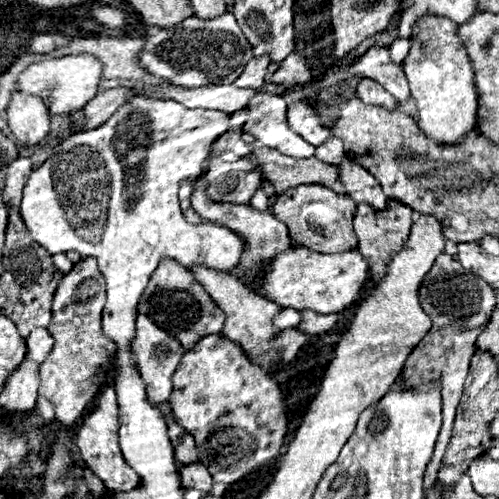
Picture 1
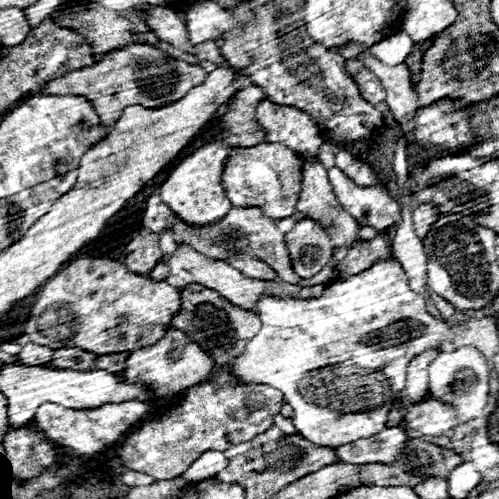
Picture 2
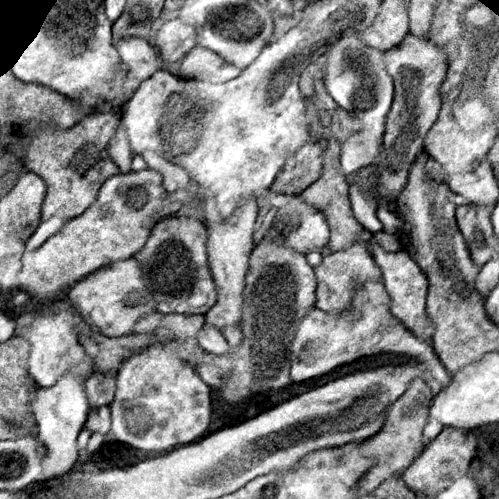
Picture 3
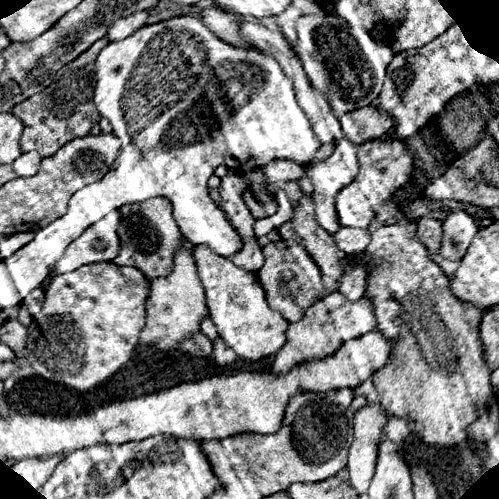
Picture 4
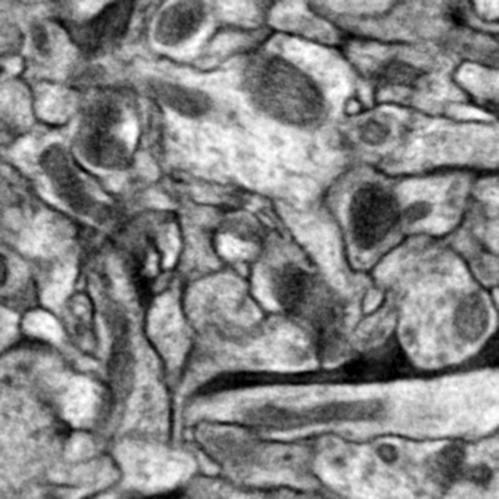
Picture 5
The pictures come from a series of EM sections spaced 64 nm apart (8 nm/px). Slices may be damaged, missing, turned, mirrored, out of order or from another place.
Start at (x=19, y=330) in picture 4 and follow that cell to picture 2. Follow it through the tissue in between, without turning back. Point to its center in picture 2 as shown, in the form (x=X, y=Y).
(x=31, y=354)

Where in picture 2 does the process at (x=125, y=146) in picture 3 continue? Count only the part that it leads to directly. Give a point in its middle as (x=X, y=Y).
(x=286, y=425)

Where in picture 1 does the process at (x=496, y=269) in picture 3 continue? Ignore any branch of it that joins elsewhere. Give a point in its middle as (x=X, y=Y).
(x=399, y=49)

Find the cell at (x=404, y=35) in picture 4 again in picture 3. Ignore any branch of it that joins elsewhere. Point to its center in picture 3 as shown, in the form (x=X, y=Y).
(x=422, y=5)

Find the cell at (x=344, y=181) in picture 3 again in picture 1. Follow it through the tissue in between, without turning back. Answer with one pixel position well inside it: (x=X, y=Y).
(x=286, y=173)

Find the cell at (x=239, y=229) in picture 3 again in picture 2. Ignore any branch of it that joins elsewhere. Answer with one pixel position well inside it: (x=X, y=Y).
(x=185, y=265)

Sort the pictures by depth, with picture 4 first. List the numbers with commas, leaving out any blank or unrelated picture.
4, 1, 2, 5, 3

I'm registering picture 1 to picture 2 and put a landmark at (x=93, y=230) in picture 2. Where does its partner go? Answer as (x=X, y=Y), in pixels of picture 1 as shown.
(x=315, y=397)

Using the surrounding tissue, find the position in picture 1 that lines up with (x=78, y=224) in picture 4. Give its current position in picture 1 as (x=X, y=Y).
(x=129, y=348)

